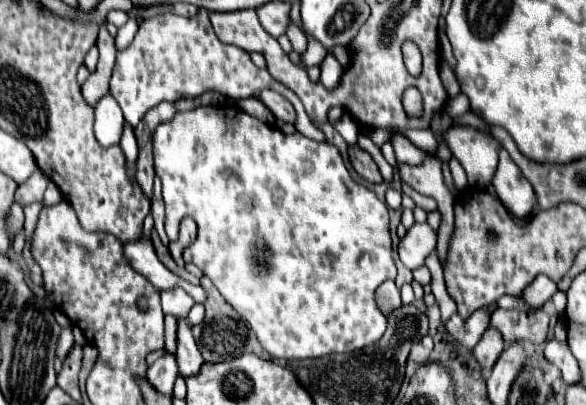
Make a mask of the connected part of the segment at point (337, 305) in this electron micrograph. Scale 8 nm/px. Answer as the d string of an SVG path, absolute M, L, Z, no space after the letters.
M199 106L191 112L175 114L173 120L157 126L153 134L153 154L155 154L155 172L163 182L163 200L165 200L165 210L167 210L165 232L169 240L171 242L177 240L179 222L185 216L191 216L197 222L197 238L191 246L183 250L185 262L193 262L205 272L207 278L211 278L211 282L217 286L217 290L221 290L225 300L229 300L229 304L251 324L261 346L273 358L285 358L285 360L321 358L329 354L359 350L383 338L387 330L387 318L381 314L381 310L375 304L375 288L383 280L393 280L397 276L397 266L395 266L395 256L393 256L395 248L393 248L391 230L389 230L389 210L369 188L357 184L349 176L337 146L329 142L309 140L301 136L299 132L283 134L281 130L249 116L239 106Z

